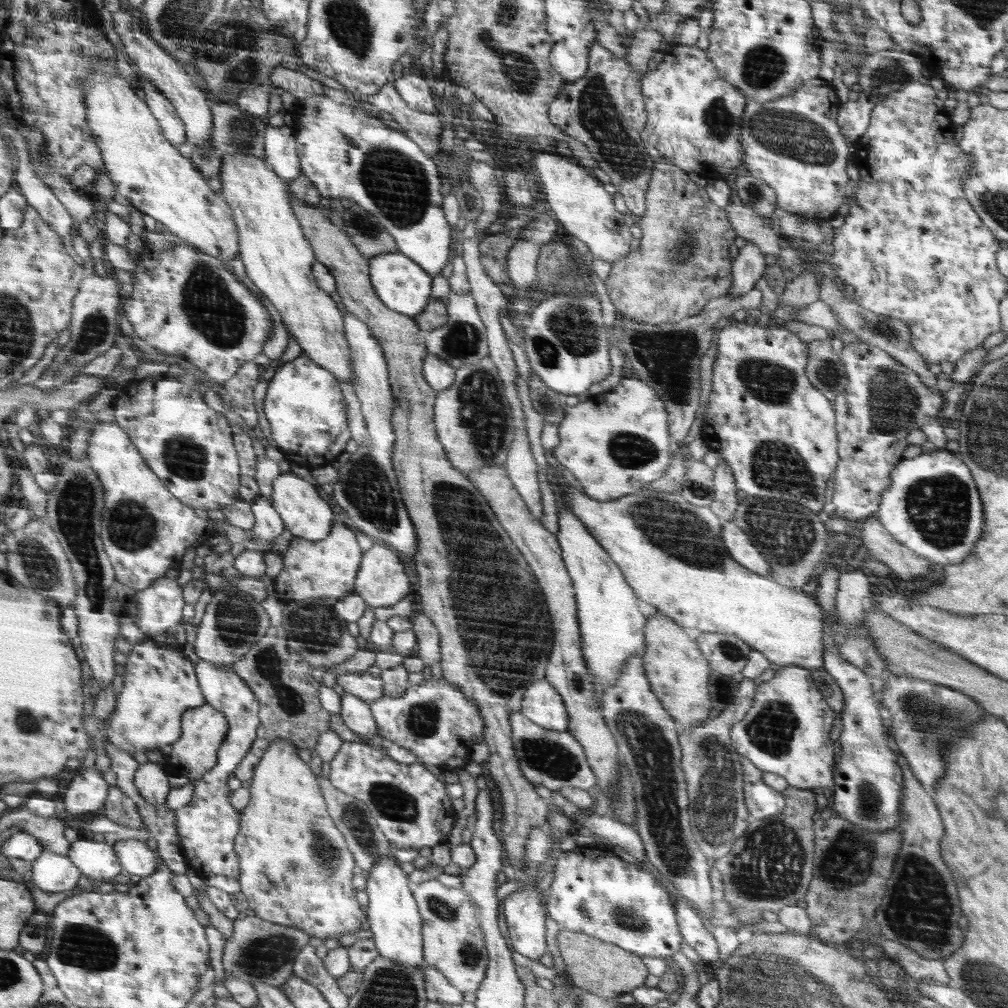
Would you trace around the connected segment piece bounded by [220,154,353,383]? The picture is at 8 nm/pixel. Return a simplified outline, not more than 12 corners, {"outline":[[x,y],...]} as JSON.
{"outline":[[262,158],[220,179],[247,276],[302,354],[353,382],[342,314]]}

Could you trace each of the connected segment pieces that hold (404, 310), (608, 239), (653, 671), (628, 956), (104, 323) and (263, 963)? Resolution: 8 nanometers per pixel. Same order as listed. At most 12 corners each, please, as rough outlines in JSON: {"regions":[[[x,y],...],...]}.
{"regions":[[[400,251],[371,258],[379,299],[406,316],[430,300],[432,275]],[[538,150],[546,202],[567,237],[611,264],[632,236],[583,165]],[[654,612],[644,671],[679,728],[712,712],[698,642]],[[561,928],[558,950],[579,990],[616,999],[648,976],[641,957]],[[111,270],[75,298],[71,341],[35,381],[54,390],[116,344],[125,302]],[[235,921],[225,975],[281,987],[309,943],[301,928]]]}

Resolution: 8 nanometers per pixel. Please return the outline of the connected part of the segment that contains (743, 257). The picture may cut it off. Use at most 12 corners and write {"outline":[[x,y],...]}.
{"outline":[[747,242],[736,256],[733,298],[764,277],[765,254]]}

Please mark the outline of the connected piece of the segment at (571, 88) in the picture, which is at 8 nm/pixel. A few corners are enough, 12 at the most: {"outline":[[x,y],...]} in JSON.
{"outline":[[595,44],[550,120],[587,146],[628,213],[652,159],[642,72]]}

